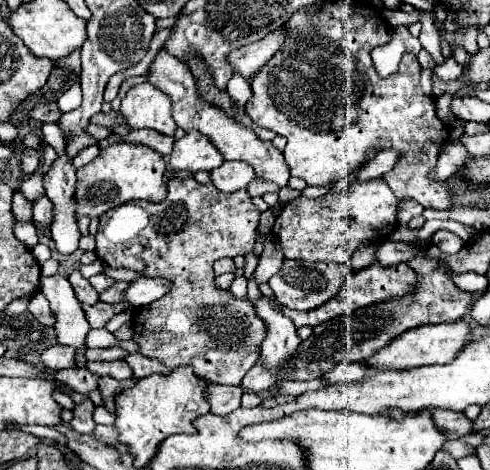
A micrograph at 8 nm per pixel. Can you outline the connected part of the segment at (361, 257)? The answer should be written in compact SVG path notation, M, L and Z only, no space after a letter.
M365 244L365 248L361 248L361 252L357 252L357 256L353 256L351 260L351 270L357 272L361 268L367 268L375 262L375 246L373 244Z

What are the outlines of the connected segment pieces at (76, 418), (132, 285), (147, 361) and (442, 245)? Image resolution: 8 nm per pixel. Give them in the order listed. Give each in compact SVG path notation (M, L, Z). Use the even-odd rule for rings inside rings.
M73 414L73 420L69 422L69 426L79 434L91 434L95 428L95 422L91 414Z
M141 276L133 282L129 282L127 290L123 292L123 302L131 304L131 306L143 306L143 304L151 304L155 300L159 300L161 296L165 296L165 292L171 288L169 280L165 278L147 278Z
M139 352L127 354L127 356L125 356L125 362L127 362L129 368L133 370L133 376L135 376L135 378L145 378L145 376L155 374L155 372L161 372L161 374L169 372L169 368L165 368L161 362L151 360L151 358L147 358L147 356L139 354Z
M437 230L433 234L433 244L439 246L439 250L445 252L445 254L457 254L463 248L465 242L457 234L453 234L449 230Z

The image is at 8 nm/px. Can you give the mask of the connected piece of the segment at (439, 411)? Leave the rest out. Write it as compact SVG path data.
M427 408L433 418L433 424L441 430L447 440L457 440L471 432L471 420L465 418L463 412L453 412L445 408Z

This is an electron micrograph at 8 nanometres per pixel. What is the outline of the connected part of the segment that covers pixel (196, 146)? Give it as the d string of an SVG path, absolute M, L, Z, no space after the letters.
M197 130L187 132L181 140L175 140L175 146L169 158L169 168L173 172L179 172L179 170L211 172L221 164L223 164L221 152L213 144L209 144L209 140Z

